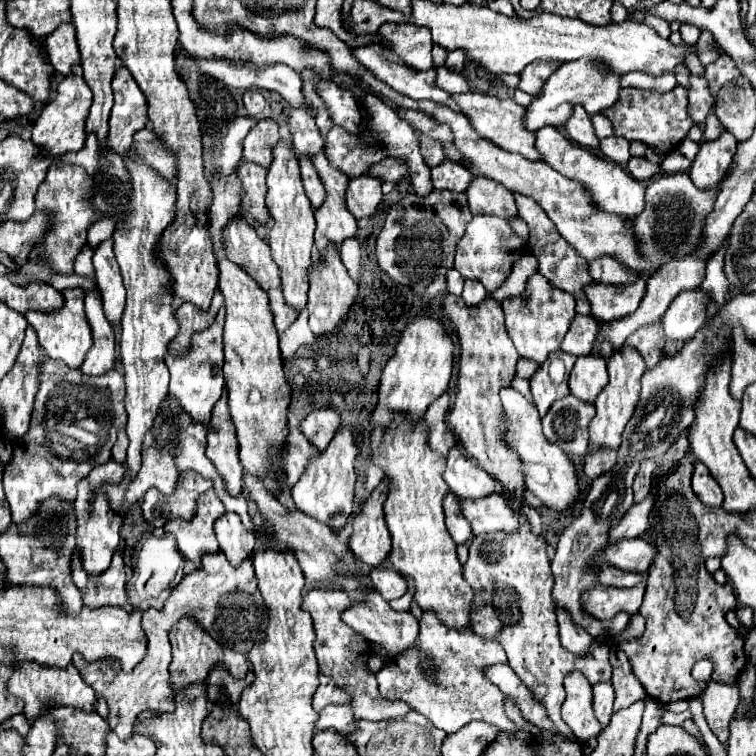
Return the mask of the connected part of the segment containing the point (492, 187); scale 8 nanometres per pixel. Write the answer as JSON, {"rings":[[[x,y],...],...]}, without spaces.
{"rings":[[[474,176],[466,188],[466,196],[472,214],[494,214],[502,218],[518,214],[512,192],[486,176]]]}

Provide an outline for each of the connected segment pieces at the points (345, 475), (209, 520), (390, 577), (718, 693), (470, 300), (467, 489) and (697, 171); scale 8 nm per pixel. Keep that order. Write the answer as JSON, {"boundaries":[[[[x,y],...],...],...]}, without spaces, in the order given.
{"boundaries":[[[[340,426],[326,450],[322,450],[318,456],[310,458],[302,478],[292,488],[292,498],[296,502],[296,508],[334,530],[342,528],[352,514],[352,498],[354,498],[354,484],[356,484],[356,472],[354,462],[360,454],[358,448],[358,428],[356,426]]],[[[214,490],[204,492],[198,498],[198,508],[192,520],[180,518],[168,520],[164,530],[176,536],[178,552],[190,560],[194,566],[200,566],[200,556],[206,552],[218,552],[220,546],[214,536],[214,520],[224,514],[224,506],[214,494]]],[[[372,568],[368,572],[374,588],[382,594],[386,600],[396,600],[406,594],[406,582],[400,574],[394,574],[392,568]]],[[[740,676],[732,684],[710,680],[700,698],[704,702],[704,716],[710,730],[718,736],[722,744],[726,744],[728,722],[740,702]]],[[[466,280],[462,298],[464,298],[464,302],[466,302],[468,306],[476,306],[476,304],[480,304],[486,296],[488,296],[488,292],[482,288],[482,284],[480,284],[478,280]]],[[[452,448],[448,454],[448,466],[444,472],[444,480],[454,494],[460,498],[486,498],[486,494],[496,492],[496,482],[486,474],[478,464],[466,458],[458,448]]],[[[724,130],[716,140],[700,142],[700,150],[692,162],[690,178],[698,188],[712,188],[724,178],[736,152],[736,138],[730,130]]]]}

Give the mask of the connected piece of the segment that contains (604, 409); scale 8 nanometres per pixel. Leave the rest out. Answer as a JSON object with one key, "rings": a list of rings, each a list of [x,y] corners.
{"rings":[[[622,346],[620,350],[616,350],[606,362],[608,362],[610,380],[594,402],[596,416],[590,422],[590,448],[592,450],[602,448],[602,446],[616,450],[620,446],[624,426],[634,416],[636,404],[638,404],[638,398],[640,398],[640,378],[646,372],[646,362],[644,362],[642,354],[636,348],[630,348],[630,346]]]}

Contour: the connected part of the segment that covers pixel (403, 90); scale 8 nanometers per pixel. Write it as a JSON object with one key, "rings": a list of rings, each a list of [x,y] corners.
{"rings":[[[378,44],[356,46],[356,48],[352,48],[352,54],[378,80],[390,84],[400,94],[406,94],[406,96],[410,96],[414,100],[434,100],[434,102],[450,106],[452,110],[458,110],[458,106],[450,98],[450,94],[440,90],[434,84],[434,78],[436,78],[434,68],[430,68],[426,72],[410,70],[410,68],[404,66],[404,62],[400,58],[396,58],[388,50],[382,50]]]}

